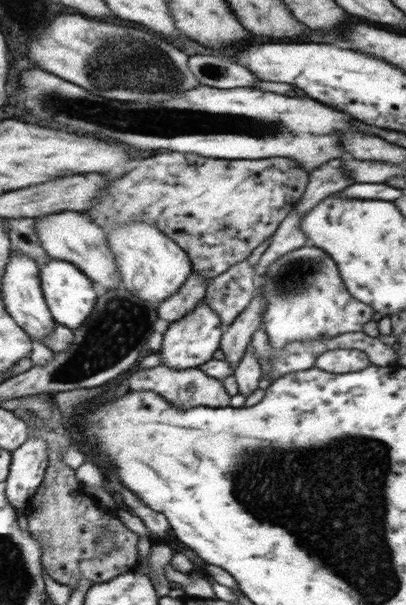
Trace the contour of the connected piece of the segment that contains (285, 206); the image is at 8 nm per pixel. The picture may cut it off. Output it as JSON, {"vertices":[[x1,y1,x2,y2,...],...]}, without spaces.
{"vertices":[[162,153,162,155,154,155,148,159,142,159,140,165,130,171,128,175,124,175,122,179,116,179,110,189,104,193,106,197,99,199,90,209,85,209,85,214,88,214,94,223,97,223,105,231,105,227,117,226,124,222,144,222,150,225,155,225,162,233,171,237,180,248,187,253,190,258,190,264,194,268,194,272,202,275,208,283,216,279,218,275,224,274,226,271,238,263,242,263,258,248,258,246,278,229,280,222,288,215,293,205,299,203,299,199,305,192,310,176,309,171,304,169,304,166,296,160,290,158,266,158,266,159,216,159,214,157,198,157,198,155,184,155,184,153]]}

